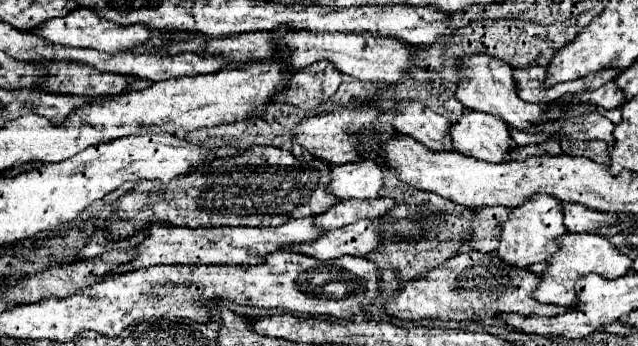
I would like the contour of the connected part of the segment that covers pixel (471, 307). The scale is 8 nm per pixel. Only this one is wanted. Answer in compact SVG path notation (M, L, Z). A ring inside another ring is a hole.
M464 252L464 254L456 254L454 258L446 260L444 264L440 264L436 270L428 272L424 278L418 280L410 280L406 282L392 300L388 300L386 312L400 318L400 320L446 320L446 318L466 318L464 322L480 322L480 320L494 320L500 318L502 312L506 314L520 314L520 316L558 316L558 314L566 314L568 308L560 308L554 304L542 304L532 298L532 292L538 288L540 284L540 276L530 272L528 268L518 268L512 266L508 262L504 262L502 258L498 258L496 254L488 252Z

